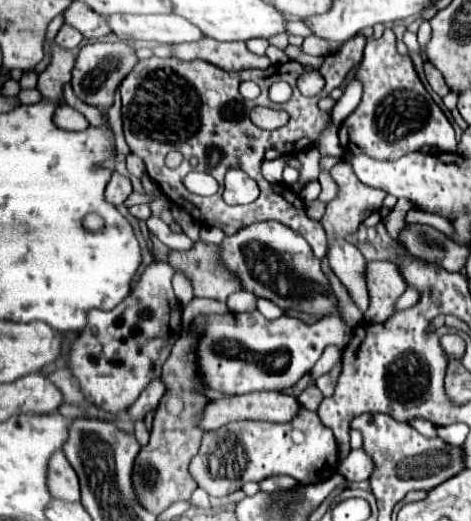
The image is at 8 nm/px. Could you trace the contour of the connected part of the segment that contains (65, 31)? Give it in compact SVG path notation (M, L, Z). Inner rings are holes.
M62 26L60 32L56 34L56 44L60 44L62 48L68 48L68 50L76 50L78 44L82 42L82 34L78 30L72 30L72 26Z

